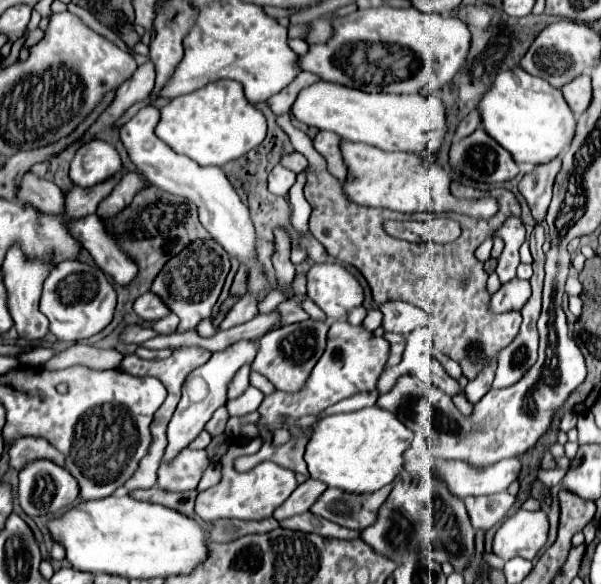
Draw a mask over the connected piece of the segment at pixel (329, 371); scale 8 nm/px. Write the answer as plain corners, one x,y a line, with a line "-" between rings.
335,321
329,329
327,349
325,349
319,365
315,365
309,381
305,383
305,389
301,389
299,393
275,391
273,395
267,395
259,407
259,413
263,415
259,429
267,427
267,429
275,431
275,427
285,425
283,417
287,417
287,415
289,417
319,415
323,409
339,403
341,399
353,397
357,393
373,391
375,383
387,363
387,355
389,355
389,343
383,337
375,337
365,327
353,327
347,321

